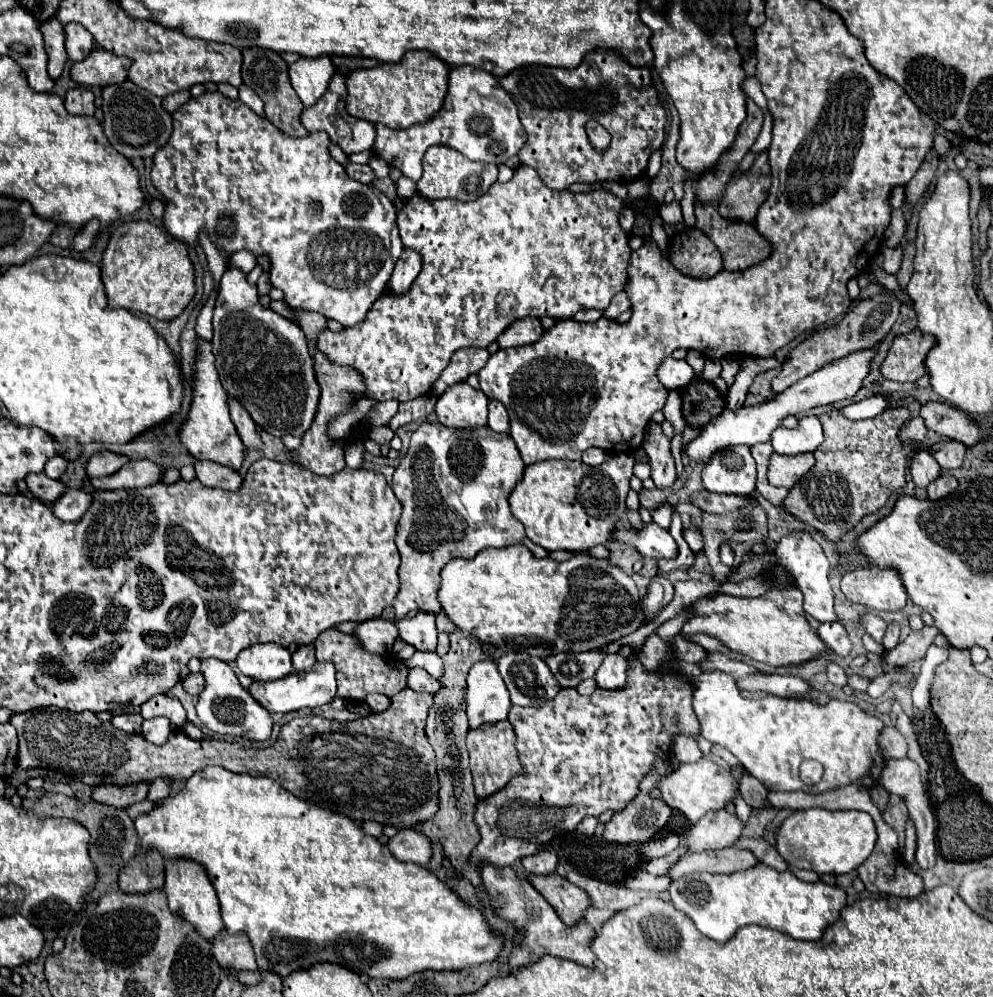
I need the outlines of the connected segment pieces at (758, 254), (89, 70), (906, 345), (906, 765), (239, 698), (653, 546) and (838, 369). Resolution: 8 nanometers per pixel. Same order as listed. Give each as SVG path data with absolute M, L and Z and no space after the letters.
M695 196L695 216L697 216L697 228L701 232L705 232L717 244L717 248L721 250L723 262L725 262L725 268L727 270L743 270L743 268L749 268L753 264L759 264L761 260L765 260L771 254L769 242L761 234L755 232L753 224L747 224L747 222L729 222L729 220L725 220L717 212L717 208L713 204L701 202L697 196Z
M95 48L87 60L81 64L73 64L71 78L79 86L109 86L109 84L121 84L127 80L127 72L131 68L133 60L127 56L117 56L109 50Z
M921 330L897 336L881 366L881 374L887 380L897 380L897 382L919 380L927 372L925 358L935 344L937 338L923 334Z
M901 758L901 760L885 760L885 766L883 766L883 772L879 776L881 784L885 786L885 790L889 794L897 794L905 800L907 808L909 808L909 814L915 822L915 828L917 828L917 852L915 852L915 858L917 858L917 864L921 868L933 868L935 864L935 858L937 858L937 842L935 842L935 830L937 830L937 820L935 820L935 810L933 810L933 802L931 802L931 796L927 792L927 788L923 786L921 782L921 774L919 774L919 766L917 762L913 762L911 758Z
M203 658L201 660L201 674L205 678L205 688L199 694L197 702L197 716L199 720L217 734L231 734L249 740L267 740L271 736L273 720L271 714L257 702L253 696L241 686L235 672L227 662L217 658Z
M625 522L617 524L611 538L615 542L619 542L619 544L635 546L643 558L651 558L651 560L667 558L667 560L673 560L673 558L679 556L677 542L673 540L673 536L665 528L657 526L655 522L645 524L643 530L639 530L639 532L633 530Z
M865 348L859 352L847 354L835 362L825 364L817 372L805 376L803 380L795 382L793 386L789 386L785 392L777 394L769 402L763 402L759 406L743 406L737 412L725 410L721 416L717 416L717 420L709 422L703 428L701 436L697 436L693 442L687 444L685 456L693 458L695 462L705 462L705 460L709 460L709 456L713 456L713 452L727 448L729 444L753 446L757 442L769 442L773 430L781 424L781 420L785 416L795 416L795 414L807 412L807 410L817 408L817 406L827 406L827 404L835 404L835 402L853 398L857 394L857 390L863 386L865 376L871 372L871 360L875 358L875 354L877 354L875 348Z

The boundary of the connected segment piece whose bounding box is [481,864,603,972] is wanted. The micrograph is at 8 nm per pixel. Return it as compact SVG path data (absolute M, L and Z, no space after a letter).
M485 864L481 868L481 872L483 872L483 880L485 880L487 892L493 900L493 906L495 906L497 914L507 918L507 920L513 920L517 924L517 928L523 928L523 938L519 942L515 942L515 948L509 956L509 966L513 970L521 968L521 966L527 966L527 964L533 964L541 956L549 954L549 956L567 958L567 960L573 960L581 966L589 966L589 968L595 968L595 970L603 972L601 960L591 950L595 930L587 922L579 922L573 928L565 926L561 922L561 918L555 914L555 910L551 908L551 904L547 904L547 900L531 886L531 882L523 874L515 872L511 866L497 868L497 866Z

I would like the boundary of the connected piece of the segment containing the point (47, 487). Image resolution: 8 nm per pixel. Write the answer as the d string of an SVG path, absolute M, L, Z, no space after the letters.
M43 472L41 474L29 474L29 476L25 476L25 484L27 484L29 492L33 496L37 496L45 504L55 502L65 492L65 486L59 480L47 478Z

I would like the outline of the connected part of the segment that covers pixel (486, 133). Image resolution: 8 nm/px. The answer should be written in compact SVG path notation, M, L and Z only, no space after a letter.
M453 66L449 74L449 92L441 110L433 116L433 122L411 126L407 130L391 130L377 126L377 138L373 152L389 166L395 166L413 182L421 176L421 158L429 146L445 144L465 154L475 162L503 164L515 156L527 140L527 132L519 122L517 106L511 96L501 88L499 80L489 72L473 66Z

